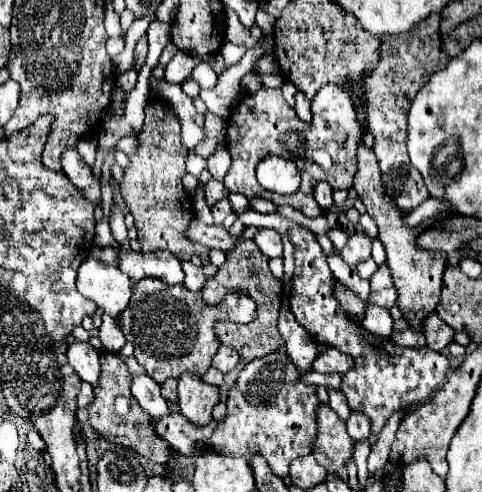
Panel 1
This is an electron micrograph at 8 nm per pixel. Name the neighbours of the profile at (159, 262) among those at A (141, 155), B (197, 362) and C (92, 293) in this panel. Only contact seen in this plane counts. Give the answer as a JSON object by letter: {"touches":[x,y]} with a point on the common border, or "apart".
{"A":{"touches":[162,251]},"B":{"touches":[158,279]},"C":{"touches":[125,273]}}

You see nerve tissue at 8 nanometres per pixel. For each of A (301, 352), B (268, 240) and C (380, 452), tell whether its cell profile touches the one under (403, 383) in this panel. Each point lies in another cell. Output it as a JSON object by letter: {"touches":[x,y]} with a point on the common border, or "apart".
{"A":{"touches":[302,326]},"B":{"touches":[272,229]},"C":{"touches":[391,416]}}

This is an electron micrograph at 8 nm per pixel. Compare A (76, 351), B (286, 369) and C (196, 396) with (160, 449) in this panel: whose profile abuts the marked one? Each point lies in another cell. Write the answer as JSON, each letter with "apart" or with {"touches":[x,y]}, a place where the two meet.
{"A":{"touches":[99,371]},"B":{"touches":[158,435]},"C":"apart"}

